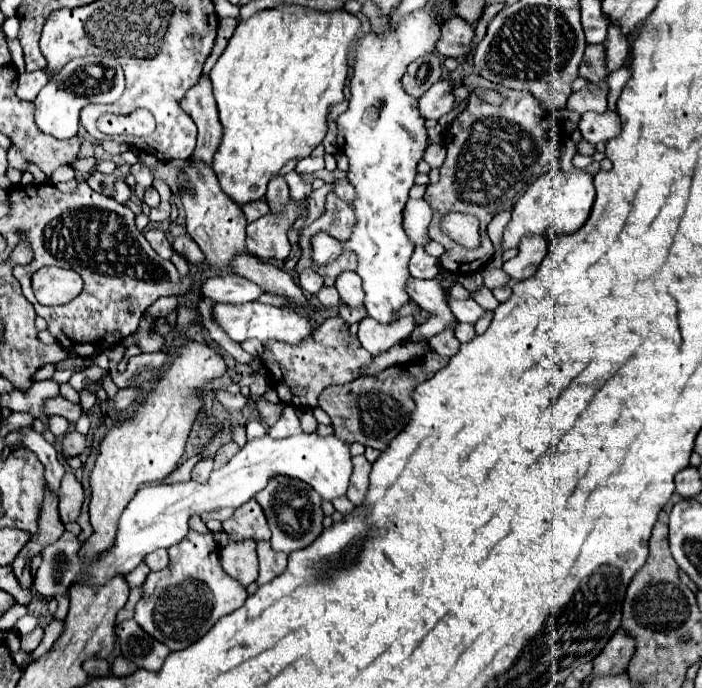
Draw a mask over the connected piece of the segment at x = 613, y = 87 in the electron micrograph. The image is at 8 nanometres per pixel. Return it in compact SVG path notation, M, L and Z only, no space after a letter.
M625 65L625 67L617 69L615 73L609 73L609 77L605 79L605 83L609 85L609 109L615 109L615 103L621 95L621 89L629 77L631 77L631 71L629 71L629 65Z

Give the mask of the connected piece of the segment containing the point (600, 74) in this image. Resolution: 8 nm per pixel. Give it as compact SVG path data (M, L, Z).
M589 45L587 47L587 51L583 55L579 75L585 77L589 83L599 83L599 81L603 81L607 77L605 47L603 45Z

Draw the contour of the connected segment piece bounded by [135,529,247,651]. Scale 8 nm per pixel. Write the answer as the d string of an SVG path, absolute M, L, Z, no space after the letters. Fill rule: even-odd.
M189 529L185 539L175 547L169 547L167 553L169 565L149 573L141 585L143 595L135 605L135 621L171 651L181 651L201 639L219 617L239 609L247 599L247 589L219 567L219 545L211 533Z

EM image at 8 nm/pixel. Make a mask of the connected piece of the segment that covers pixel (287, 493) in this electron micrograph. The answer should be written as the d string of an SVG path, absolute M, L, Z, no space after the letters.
M275 477L271 483L255 497L257 503L263 507L267 523L271 527L271 547L275 551L291 553L311 545L317 535L323 531L323 511L321 511L321 497L307 485L289 477Z

